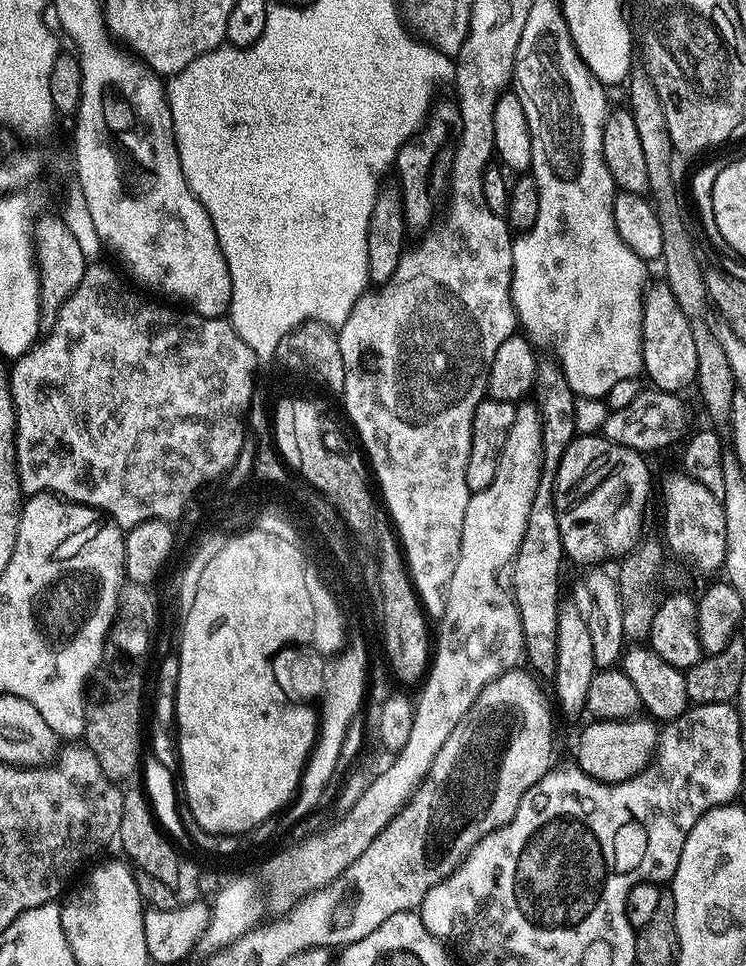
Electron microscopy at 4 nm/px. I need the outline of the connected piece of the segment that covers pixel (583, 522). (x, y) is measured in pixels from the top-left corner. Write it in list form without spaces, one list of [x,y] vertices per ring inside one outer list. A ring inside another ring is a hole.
[[[600,434],[577,435],[570,446],[566,446],[566,454],[562,454],[558,478],[554,482],[554,506],[564,554],[571,563],[573,560],[576,564],[593,566],[612,562],[612,559],[615,561],[623,558],[642,538],[640,530],[644,526],[644,510],[648,506],[648,494],[652,488],[652,476],[644,460],[647,459],[633,448],[610,442]]]

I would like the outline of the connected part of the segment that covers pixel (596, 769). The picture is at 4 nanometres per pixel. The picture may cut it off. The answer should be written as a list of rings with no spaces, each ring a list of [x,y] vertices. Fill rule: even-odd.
[[[651,719],[592,720],[576,740],[575,767],[603,784],[617,784],[635,778],[656,755],[658,728]]]

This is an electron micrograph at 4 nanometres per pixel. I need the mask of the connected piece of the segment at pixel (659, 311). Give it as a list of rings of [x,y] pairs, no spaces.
[[[665,282],[649,283],[642,292],[642,322],[640,342],[642,344],[643,375],[653,389],[673,394],[683,393],[683,388],[695,381],[698,370],[698,353],[695,349],[693,321],[683,312],[678,298],[674,298],[670,286]]]

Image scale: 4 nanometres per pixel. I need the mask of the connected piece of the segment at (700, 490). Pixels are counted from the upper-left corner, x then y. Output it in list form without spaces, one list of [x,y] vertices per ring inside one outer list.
[[[677,470],[667,478],[664,484],[664,532],[662,539],[667,551],[672,552],[684,564],[689,564],[696,572],[720,572],[726,558],[726,514],[721,504],[721,497],[715,496],[706,486],[692,476]]]

